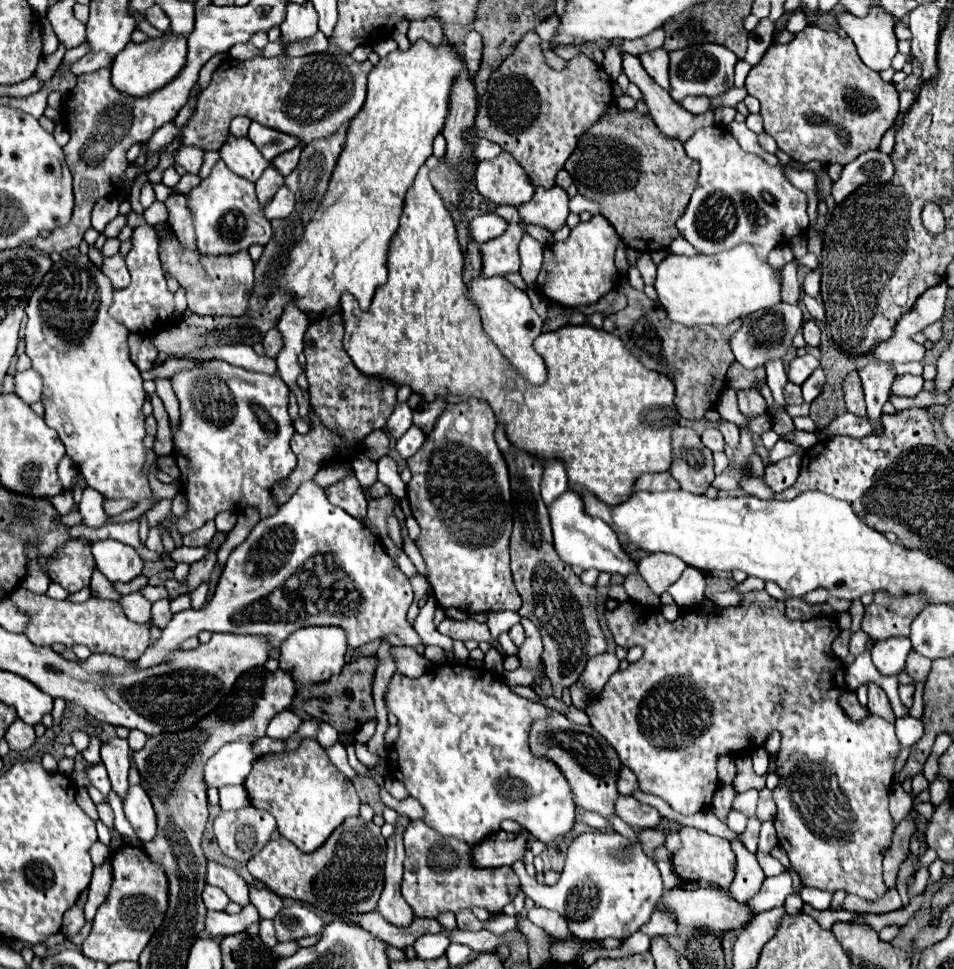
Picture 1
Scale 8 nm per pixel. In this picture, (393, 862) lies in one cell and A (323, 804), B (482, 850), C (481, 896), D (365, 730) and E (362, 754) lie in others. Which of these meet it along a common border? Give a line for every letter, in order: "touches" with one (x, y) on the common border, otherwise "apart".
A: apart
B: apart
C: touches (403, 872)
D: apart
E: apart

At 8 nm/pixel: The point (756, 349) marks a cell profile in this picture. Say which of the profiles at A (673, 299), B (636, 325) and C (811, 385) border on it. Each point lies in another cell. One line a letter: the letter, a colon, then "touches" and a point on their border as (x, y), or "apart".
A: touches (761, 309)
B: touches (729, 341)
C: apart

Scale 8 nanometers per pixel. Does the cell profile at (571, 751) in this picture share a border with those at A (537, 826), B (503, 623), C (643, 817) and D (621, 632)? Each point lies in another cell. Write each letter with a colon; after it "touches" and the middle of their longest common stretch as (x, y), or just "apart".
A: touches (552, 761)
B: apart
C: touches (613, 805)
D: touches (607, 742)

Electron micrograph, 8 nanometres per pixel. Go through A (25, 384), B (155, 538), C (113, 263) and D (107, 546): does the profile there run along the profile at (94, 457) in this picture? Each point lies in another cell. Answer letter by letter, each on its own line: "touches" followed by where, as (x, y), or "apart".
A: touches (41, 380)
B: apart
C: touches (107, 277)
D: apart

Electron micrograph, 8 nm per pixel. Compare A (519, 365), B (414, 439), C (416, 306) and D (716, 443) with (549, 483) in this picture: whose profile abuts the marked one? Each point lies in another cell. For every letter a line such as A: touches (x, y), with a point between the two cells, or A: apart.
A: apart
B: apart
C: touches (564, 465)
D: apart

